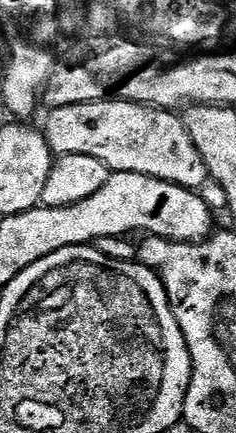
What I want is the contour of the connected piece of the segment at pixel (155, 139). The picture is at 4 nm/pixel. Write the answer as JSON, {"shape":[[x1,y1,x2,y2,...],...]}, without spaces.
{"shape":[[101,99,97,103,83,105,63,105,52,108,45,119,43,134,53,150,54,156,82,155,95,157,95,161,103,161,110,172,139,173,159,181,174,183,180,187,201,189,207,183,207,172,203,165,203,157,193,150,193,143,185,131,185,125,180,114,169,109,158,109,141,103,128,103,125,99]]}

